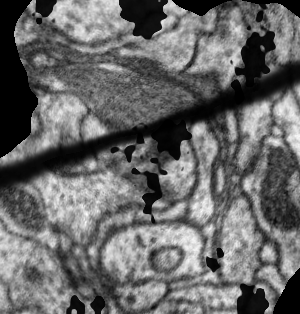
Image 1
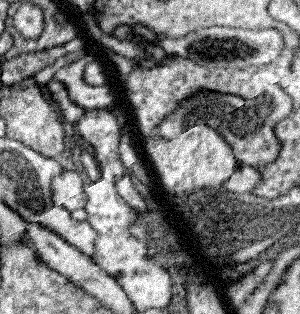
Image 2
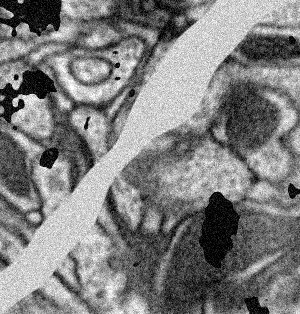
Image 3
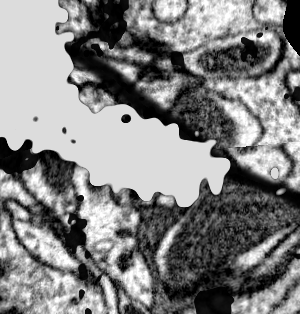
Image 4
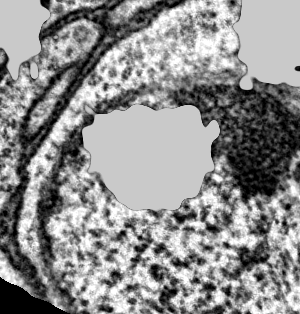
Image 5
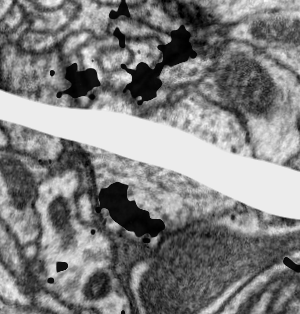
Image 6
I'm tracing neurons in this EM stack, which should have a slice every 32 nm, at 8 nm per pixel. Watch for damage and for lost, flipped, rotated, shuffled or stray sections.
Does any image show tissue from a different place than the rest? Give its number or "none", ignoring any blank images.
5

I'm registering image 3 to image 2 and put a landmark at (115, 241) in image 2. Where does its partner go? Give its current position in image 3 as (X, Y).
(95, 273)

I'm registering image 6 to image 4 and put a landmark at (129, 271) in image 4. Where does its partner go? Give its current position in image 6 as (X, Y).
(102, 298)

